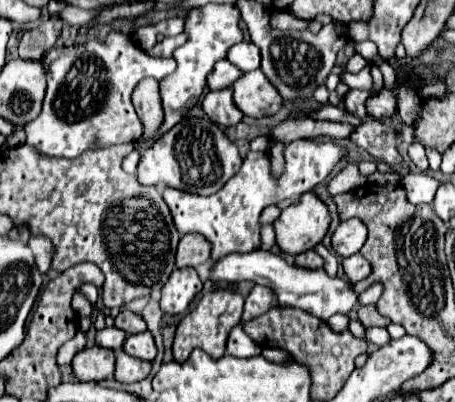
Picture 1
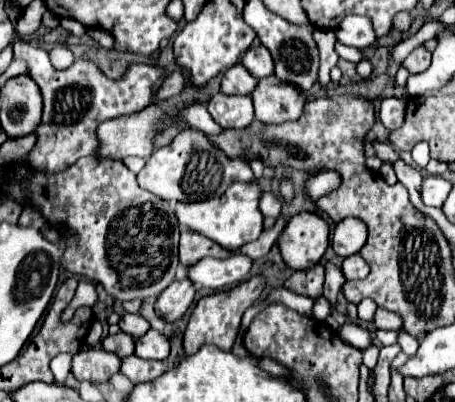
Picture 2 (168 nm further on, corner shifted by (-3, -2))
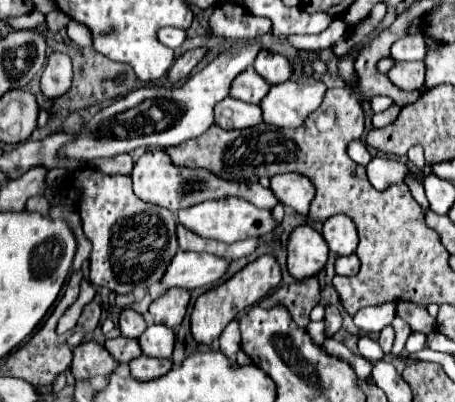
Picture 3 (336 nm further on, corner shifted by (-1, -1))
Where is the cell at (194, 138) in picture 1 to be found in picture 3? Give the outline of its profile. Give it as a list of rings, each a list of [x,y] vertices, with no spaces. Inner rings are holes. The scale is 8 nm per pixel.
[[[159,149],[159,151],[145,151],[139,157],[139,161],[135,163],[135,167],[131,171],[131,179],[133,179],[133,191],[135,191],[135,195],[141,201],[149,201],[153,205],[161,205],[161,207],[165,207],[165,209],[169,209],[173,213],[177,213],[179,209],[197,205],[201,201],[207,201],[207,199],[221,199],[221,197],[229,197],[229,195],[247,199],[255,207],[261,207],[261,209],[273,209],[279,203],[279,199],[275,197],[275,193],[271,189],[261,187],[259,183],[245,185],[245,183],[235,183],[235,181],[219,179],[217,175],[213,175],[207,169],[175,167],[169,161],[169,157],[167,157],[167,153],[163,149]]]

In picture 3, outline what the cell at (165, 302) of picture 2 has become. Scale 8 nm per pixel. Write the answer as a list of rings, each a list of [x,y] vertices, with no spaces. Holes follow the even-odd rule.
[[[167,289],[159,299],[155,299],[149,307],[149,313],[155,323],[167,325],[167,327],[177,327],[189,305],[189,291],[185,289]]]

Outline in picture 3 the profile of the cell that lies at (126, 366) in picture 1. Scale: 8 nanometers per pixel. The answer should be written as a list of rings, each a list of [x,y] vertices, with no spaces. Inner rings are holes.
[[[141,355],[141,357],[137,357],[129,363],[131,375],[137,377],[139,381],[157,379],[157,377],[169,373],[171,367],[173,367],[171,359],[153,359],[153,357],[147,357],[147,355]]]

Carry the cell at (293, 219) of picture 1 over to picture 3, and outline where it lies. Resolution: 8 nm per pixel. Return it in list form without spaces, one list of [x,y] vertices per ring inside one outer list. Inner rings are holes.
[[[301,225],[291,233],[289,245],[287,245],[287,267],[293,279],[301,281],[301,279],[307,279],[309,275],[317,275],[325,267],[327,259],[329,259],[329,247],[321,237],[321,233],[317,233],[313,227]]]

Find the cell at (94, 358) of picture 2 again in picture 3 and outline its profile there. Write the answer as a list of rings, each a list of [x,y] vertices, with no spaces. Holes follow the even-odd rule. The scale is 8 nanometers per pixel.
[[[83,341],[73,349],[73,361],[71,361],[71,373],[75,379],[91,379],[95,375],[111,375],[117,369],[117,361],[109,355],[109,351],[95,343],[95,341]]]

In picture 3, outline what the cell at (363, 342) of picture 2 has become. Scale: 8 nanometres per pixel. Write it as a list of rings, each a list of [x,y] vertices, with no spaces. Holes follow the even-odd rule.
[[[361,337],[359,339],[359,355],[363,355],[371,363],[377,363],[379,359],[385,357],[383,349],[379,347],[379,343],[373,341],[373,339],[369,339],[369,337]]]

